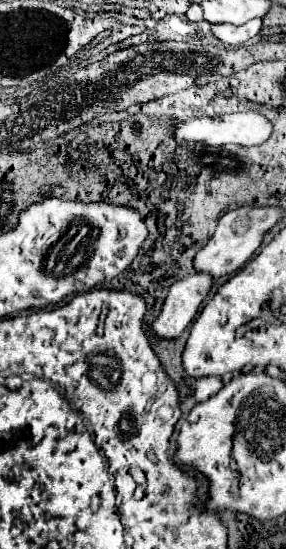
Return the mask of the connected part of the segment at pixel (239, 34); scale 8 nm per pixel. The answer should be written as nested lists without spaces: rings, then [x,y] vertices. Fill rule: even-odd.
[[[252,19],[248,25],[228,25],[228,23],[218,23],[218,25],[210,25],[210,31],[224,43],[228,45],[242,45],[248,39],[252,39],[262,27],[262,19]]]

